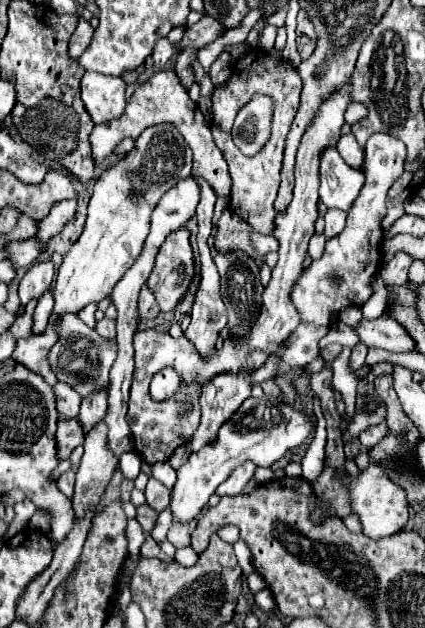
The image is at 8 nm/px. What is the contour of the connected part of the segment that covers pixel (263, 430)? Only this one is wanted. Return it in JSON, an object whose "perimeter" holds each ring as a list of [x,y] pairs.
{"perimeter":[[[249,398],[243,402],[241,410],[237,410],[229,422],[225,422],[219,430],[219,438],[215,446],[205,446],[197,454],[191,454],[189,460],[177,470],[177,482],[173,486],[171,494],[171,514],[173,522],[191,522],[197,518],[203,508],[207,506],[211,494],[217,490],[217,486],[227,480],[227,474],[245,460],[255,462],[257,466],[269,468],[273,462],[277,462],[287,450],[297,448],[305,442],[305,438],[315,428],[317,418],[311,414],[305,414],[301,410],[295,410],[293,406],[277,400],[277,398]]]}

